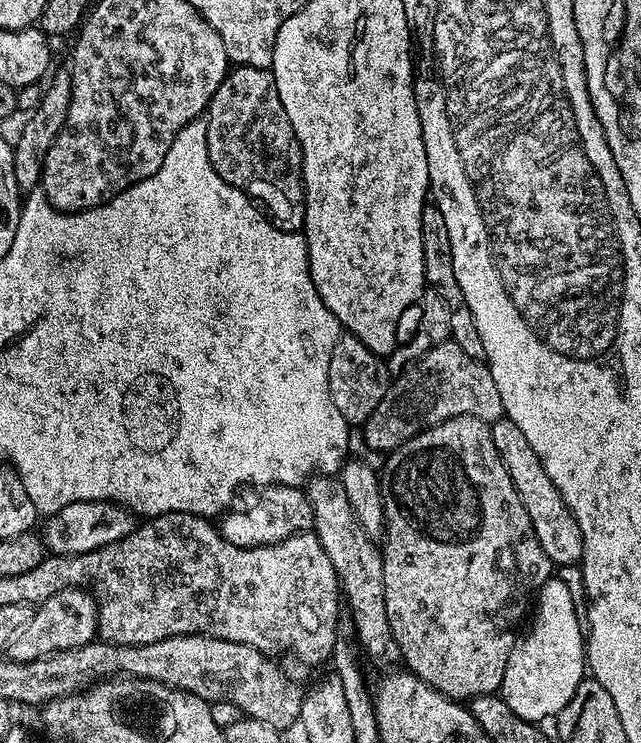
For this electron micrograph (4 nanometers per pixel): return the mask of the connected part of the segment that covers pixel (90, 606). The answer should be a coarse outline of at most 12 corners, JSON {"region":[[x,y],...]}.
{"region":[[74,588],[37,605],[12,643],[25,664],[93,643],[95,597]]}

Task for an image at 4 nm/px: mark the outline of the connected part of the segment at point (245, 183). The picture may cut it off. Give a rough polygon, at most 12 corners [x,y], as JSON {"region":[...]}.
{"region":[[233,67],[206,109],[216,173],[303,229],[296,141],[271,71]]}

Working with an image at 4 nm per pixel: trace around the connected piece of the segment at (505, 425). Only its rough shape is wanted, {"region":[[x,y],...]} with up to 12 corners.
{"region":[[491,421],[494,446],[553,565],[575,565],[578,522],[522,430]]}

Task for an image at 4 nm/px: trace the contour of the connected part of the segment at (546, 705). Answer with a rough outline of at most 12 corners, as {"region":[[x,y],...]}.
{"region":[[547,580],[499,695],[518,718],[559,716],[586,679],[568,584]]}

